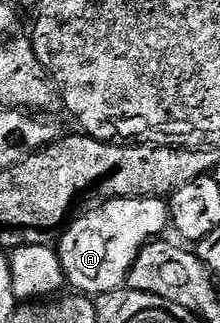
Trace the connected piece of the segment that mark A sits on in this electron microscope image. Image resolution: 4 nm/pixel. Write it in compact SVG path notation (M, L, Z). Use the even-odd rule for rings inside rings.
M166 198L114 199L100 207L84 210L84 215L70 220L57 243L63 274L76 292L98 297L120 290L127 276L135 268L139 251L148 243L158 240L167 227L169 203ZM168 207L168 211L167 211Z

